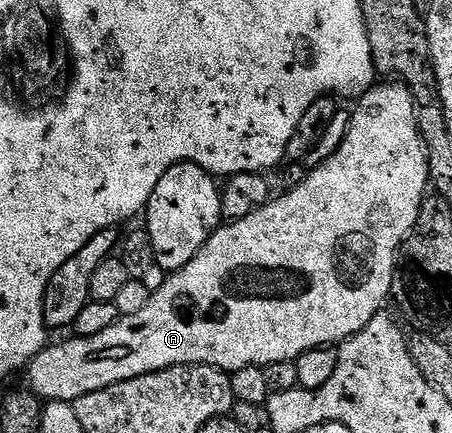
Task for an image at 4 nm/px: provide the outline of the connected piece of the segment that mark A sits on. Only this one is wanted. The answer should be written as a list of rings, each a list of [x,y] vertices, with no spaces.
[[[382,81],[364,92],[353,104],[350,124],[343,143],[326,161],[306,174],[310,175],[304,176],[291,191],[284,192],[279,199],[278,196],[271,198],[270,202],[265,203],[260,209],[248,213],[248,217],[227,222],[213,231],[200,249],[200,253],[196,253],[196,257],[192,257],[188,265],[184,265],[179,271],[169,272],[165,276],[166,280],[158,288],[155,286],[151,290],[148,305],[144,305],[140,313],[121,316],[118,322],[104,329],[104,333],[96,333],[96,337],[69,337],[70,339],[56,344],[55,347],[54,344],[46,346],[25,368],[25,386],[43,401],[74,403],[80,397],[88,397],[88,393],[96,393],[120,381],[132,381],[136,377],[144,377],[148,373],[163,371],[169,367],[203,363],[206,367],[218,367],[227,373],[249,366],[264,368],[276,361],[298,359],[304,353],[308,353],[308,349],[341,344],[360,333],[360,329],[364,329],[364,325],[368,325],[372,317],[379,315],[385,308],[382,306],[391,298],[394,290],[394,268],[398,265],[402,243],[418,224],[422,201],[427,198],[428,188],[431,186],[426,146],[418,132],[418,107],[410,88],[401,81]]]

